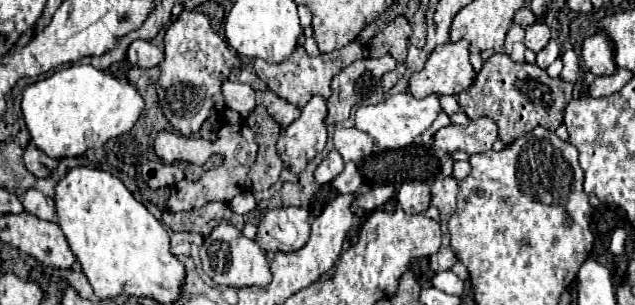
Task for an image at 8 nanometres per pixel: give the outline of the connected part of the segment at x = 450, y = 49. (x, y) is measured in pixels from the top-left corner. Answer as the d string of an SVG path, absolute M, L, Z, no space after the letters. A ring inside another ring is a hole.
M447 42L433 50L425 68L411 76L409 92L415 98L429 94L459 94L473 82L475 70L469 64L467 42Z

